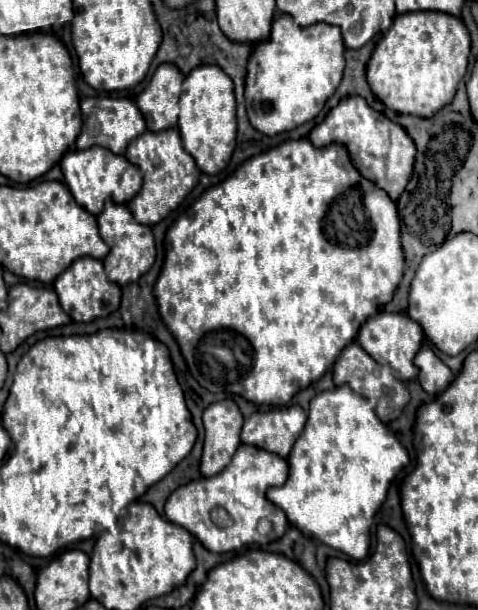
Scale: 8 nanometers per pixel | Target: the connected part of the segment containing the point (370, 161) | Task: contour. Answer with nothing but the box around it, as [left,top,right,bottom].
[309,96,415,200]

